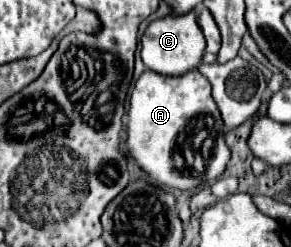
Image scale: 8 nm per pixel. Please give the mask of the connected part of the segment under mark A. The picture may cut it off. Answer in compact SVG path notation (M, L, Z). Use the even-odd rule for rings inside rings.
M193 68L183 76L163 76L151 70L145 70L135 82L131 100L129 100L129 120L127 120L127 146L137 164L151 176L159 186L173 186L179 190L197 188L201 182L217 180L229 162L229 148L225 144L223 120L217 110L217 104L211 96L211 84L203 74Z

